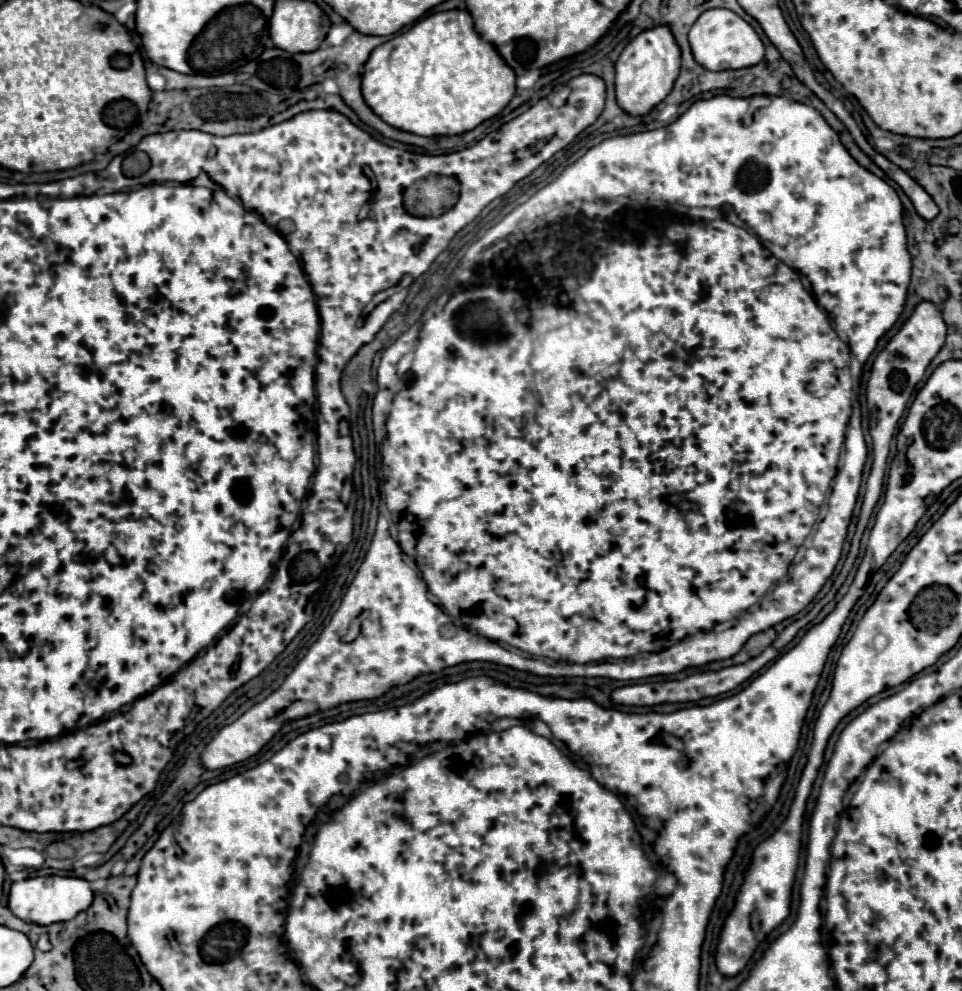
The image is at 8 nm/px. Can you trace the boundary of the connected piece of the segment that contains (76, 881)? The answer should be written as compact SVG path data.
M41 876L41 878L27 878L21 882L13 882L9 892L9 908L15 916L27 922L35 922L39 926L47 926L53 922L67 922L73 920L79 912L89 908L93 902L91 884L83 878L75 876Z

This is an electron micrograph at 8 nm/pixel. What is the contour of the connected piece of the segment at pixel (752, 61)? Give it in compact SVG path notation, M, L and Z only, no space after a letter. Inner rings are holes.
M713 8L699 16L697 24L689 30L689 42L695 60L709 70L729 70L729 68L749 68L763 60L765 48L751 24L739 18L735 12L725 8Z

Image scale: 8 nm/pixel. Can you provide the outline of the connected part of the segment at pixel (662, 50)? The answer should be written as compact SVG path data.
M667 24L643 30L635 36L625 50L621 52L619 60L615 62L615 90L619 106L629 114L647 114L653 106L657 106L673 88L681 68L681 50L673 40L673 32Z

